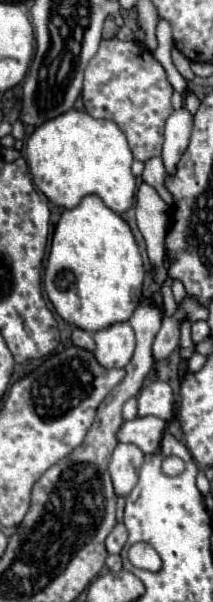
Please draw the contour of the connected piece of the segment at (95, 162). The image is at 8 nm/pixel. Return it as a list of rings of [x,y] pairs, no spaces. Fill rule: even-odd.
[[[68,110],[66,114],[44,122],[26,144],[26,162],[34,184],[50,202],[62,208],[74,208],[84,196],[96,194],[110,210],[118,214],[126,212],[132,206],[136,192],[136,178],[130,170],[132,160],[126,136],[116,122],[96,120],[80,110]]]

